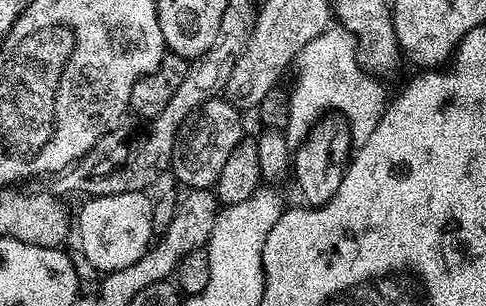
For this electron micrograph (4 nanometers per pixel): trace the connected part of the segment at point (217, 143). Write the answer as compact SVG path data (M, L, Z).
M215 98L204 102L178 128L172 150L170 172L187 189L213 189L220 172L232 150L244 139L242 133L243 113L225 98Z

